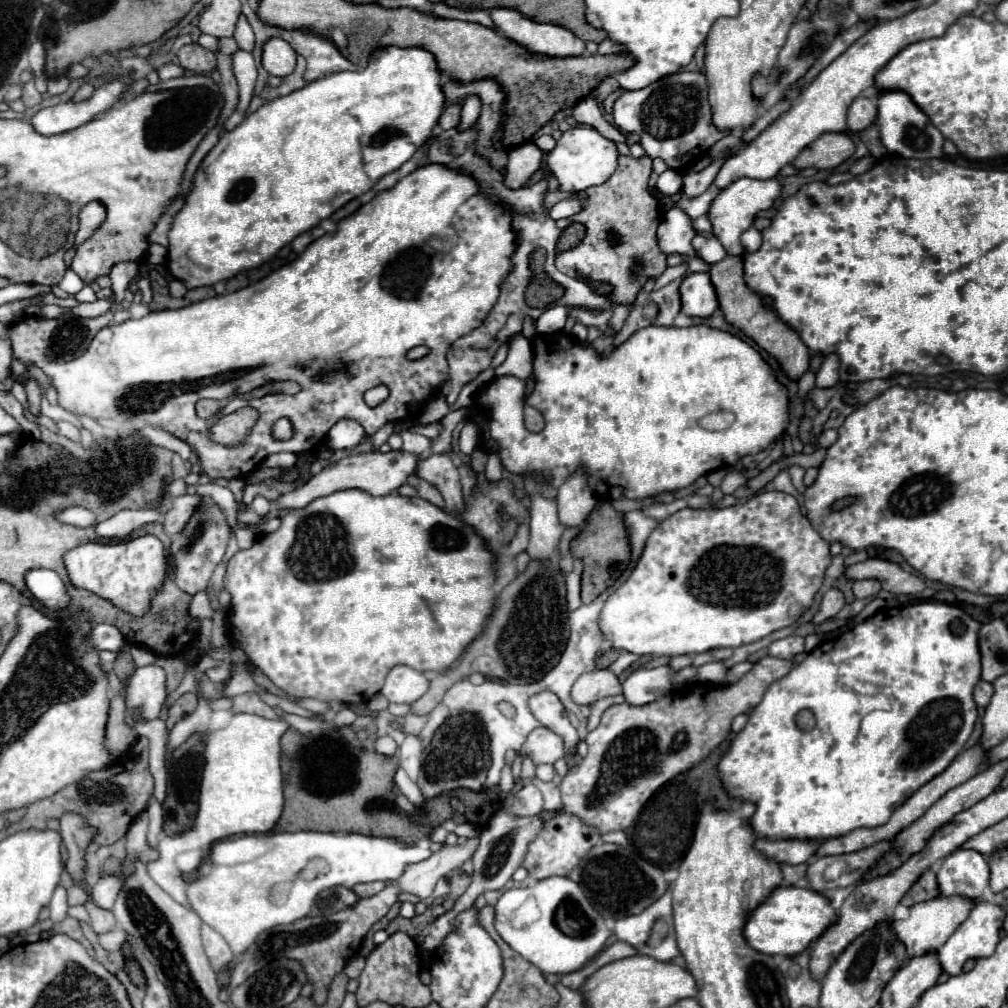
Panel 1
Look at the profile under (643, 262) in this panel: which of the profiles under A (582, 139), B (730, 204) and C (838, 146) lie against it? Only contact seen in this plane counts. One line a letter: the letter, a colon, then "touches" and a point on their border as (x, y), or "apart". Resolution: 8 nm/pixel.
A: touches (602, 182)
B: apart
C: apart

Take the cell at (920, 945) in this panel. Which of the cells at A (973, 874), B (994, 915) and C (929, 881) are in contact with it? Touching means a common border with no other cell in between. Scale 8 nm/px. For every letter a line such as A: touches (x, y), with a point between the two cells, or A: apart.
A: touches (958, 896)
B: touches (955, 929)
C: touches (924, 901)

